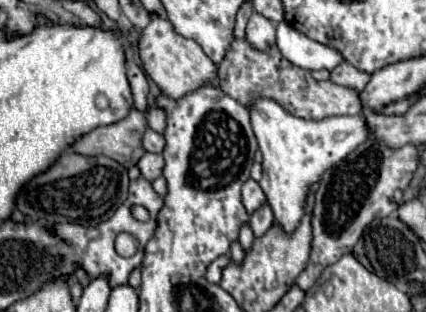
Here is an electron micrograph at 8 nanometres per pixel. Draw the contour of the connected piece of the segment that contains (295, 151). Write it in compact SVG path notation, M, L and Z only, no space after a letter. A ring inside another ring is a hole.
M272 99L254 101L250 109L250 119L260 151L264 155L264 175L260 187L264 189L268 205L274 213L274 223L284 233L294 233L306 213L306 199L310 187L322 179L322 173L326 169L342 161L348 153L352 153L362 141L370 137L370 131L366 129L366 119L362 115L326 117L322 121L306 121L300 117L296 119Z

